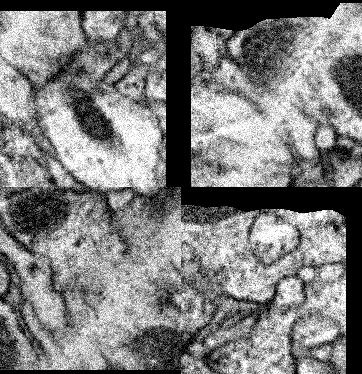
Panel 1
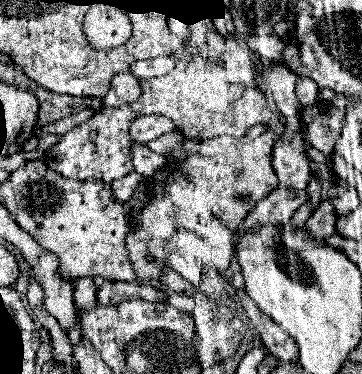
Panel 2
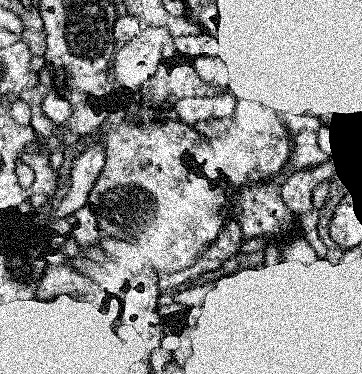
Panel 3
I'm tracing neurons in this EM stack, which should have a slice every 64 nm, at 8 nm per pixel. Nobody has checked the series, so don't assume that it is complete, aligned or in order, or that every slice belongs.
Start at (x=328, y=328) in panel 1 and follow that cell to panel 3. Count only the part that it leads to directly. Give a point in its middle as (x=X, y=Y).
(x=192, y=110)

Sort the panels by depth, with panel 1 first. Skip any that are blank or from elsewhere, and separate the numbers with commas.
1, 2, 3

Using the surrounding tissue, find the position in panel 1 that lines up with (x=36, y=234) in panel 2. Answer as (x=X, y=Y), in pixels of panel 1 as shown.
(x=30, y=246)

